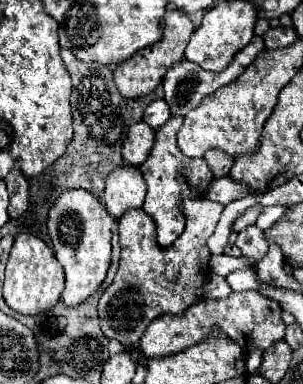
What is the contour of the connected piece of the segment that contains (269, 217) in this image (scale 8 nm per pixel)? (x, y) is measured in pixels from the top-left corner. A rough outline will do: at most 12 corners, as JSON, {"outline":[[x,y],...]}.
{"outline":[[272,205],[263,208],[255,226],[271,228],[287,207]]}

